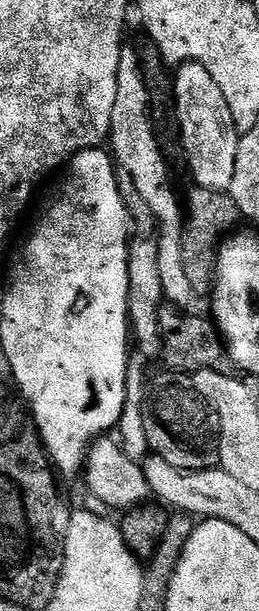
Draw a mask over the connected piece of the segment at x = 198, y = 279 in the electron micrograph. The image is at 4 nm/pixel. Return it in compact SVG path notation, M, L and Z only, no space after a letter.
M193 187L191 191L188 200L186 196L184 233L181 238L182 266L186 270L186 278L194 286L194 290L201 298L204 298L214 288L216 257L222 238L227 237L237 227L236 223L241 223L242 217L238 206L228 192L214 192L197 187Z

